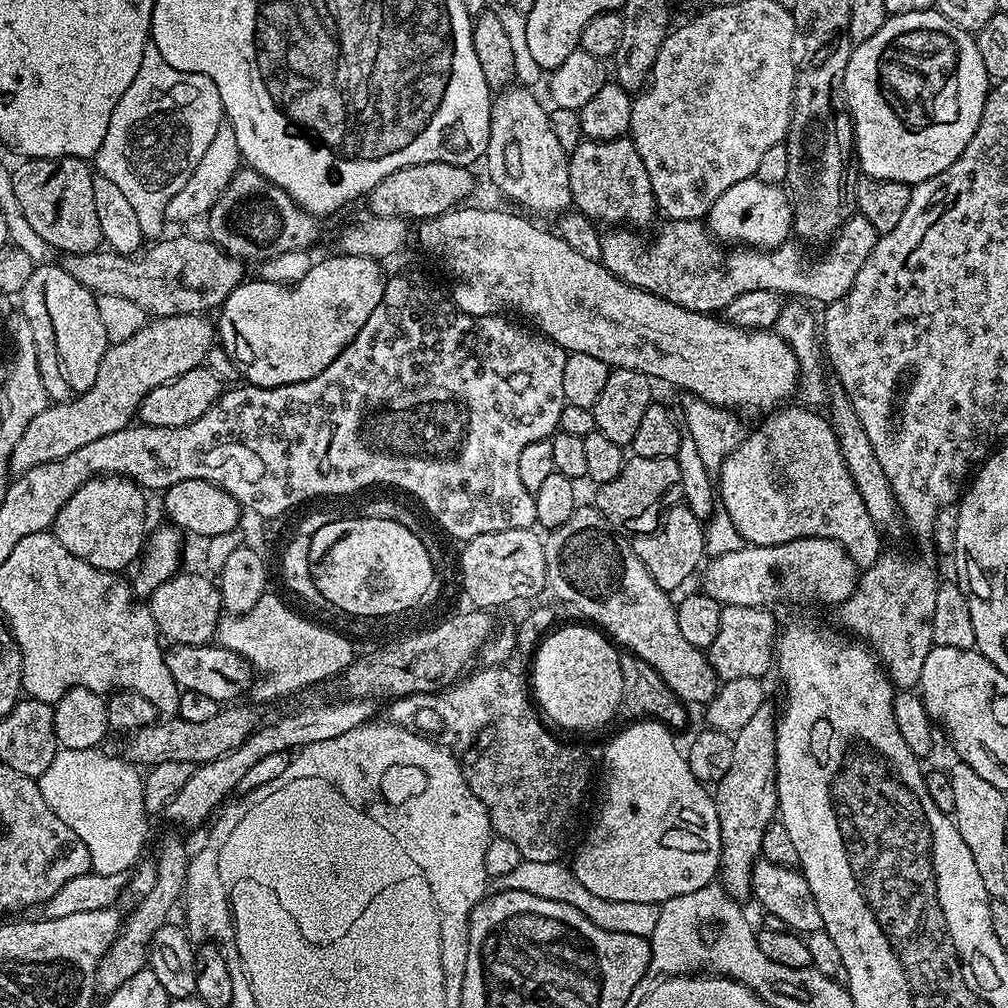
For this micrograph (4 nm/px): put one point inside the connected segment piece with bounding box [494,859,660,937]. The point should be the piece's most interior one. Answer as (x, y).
(555, 880)

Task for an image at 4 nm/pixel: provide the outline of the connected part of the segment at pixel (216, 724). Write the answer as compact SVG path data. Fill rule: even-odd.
M224 706L214 718L206 722L186 722L179 718L160 718L154 724L147 724L127 737L123 755L137 766L151 766L162 762L190 762L194 766L209 764L230 750L238 750L246 738L256 731L258 719L248 708Z

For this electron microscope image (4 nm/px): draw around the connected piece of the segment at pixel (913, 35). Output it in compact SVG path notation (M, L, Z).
M932 8L889 15L887 22L882 26L882 30L878 30L878 34L874 34L874 38L866 38L866 42L855 45L848 54L844 92L848 96L848 111L851 119L856 121L852 126L852 134L854 137L854 156L858 161L859 171L865 176L874 177L877 181L891 182L896 186L901 186L900 184L915 186L924 180L942 174L942 170L946 170L959 158L962 150L966 150L970 138L974 138L989 91L990 77L982 62L977 37L973 33L967 32L965 28L959 28L954 22L950 22L950 18L946 18L941 12Z

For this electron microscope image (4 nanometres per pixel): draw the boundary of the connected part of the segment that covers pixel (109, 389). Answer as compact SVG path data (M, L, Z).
M186 314L185 316L157 316L149 319L130 338L117 344L109 343L106 354L102 358L102 366L98 366L98 378L94 378L94 386L90 390L81 392L74 400L67 402L49 403L42 414L26 426L26 434L18 438L18 446L14 446L12 457L8 463L13 473L19 474L30 470L34 466L42 466L46 462L54 462L66 458L66 454L74 454L74 450L82 450L89 442L98 442L98 438L106 438L106 434L114 434L114 430L122 430L133 423L137 415L142 398L150 394L158 386L176 380L182 374L201 367L213 351L212 339L218 336L217 329L208 321L204 314Z

